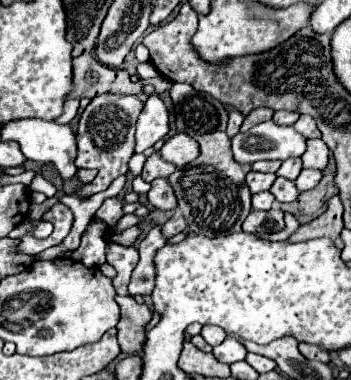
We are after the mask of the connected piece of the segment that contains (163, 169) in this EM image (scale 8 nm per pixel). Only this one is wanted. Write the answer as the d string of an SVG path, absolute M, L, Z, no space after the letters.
M155 152L155 154L151 154L151 156L147 158L145 168L143 168L143 172L141 172L141 178L143 178L145 182L153 182L155 178L161 178L161 176L167 178L167 176L171 176L175 170L177 170L177 168L175 168L173 164L165 162L165 160L161 158L161 154Z

